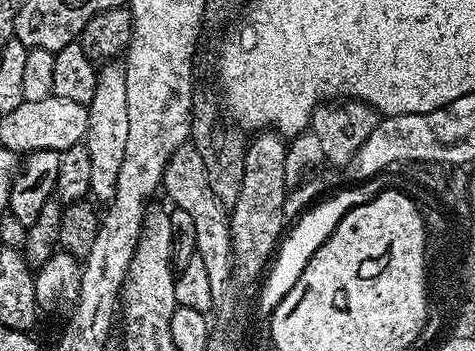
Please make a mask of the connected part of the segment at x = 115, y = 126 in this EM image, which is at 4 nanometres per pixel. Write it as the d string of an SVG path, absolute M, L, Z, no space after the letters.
M109 61L98 70L95 97L87 106L89 120L83 142L87 153L91 153L91 195L98 204L109 205L115 197L119 171L127 153L127 81L124 66Z

